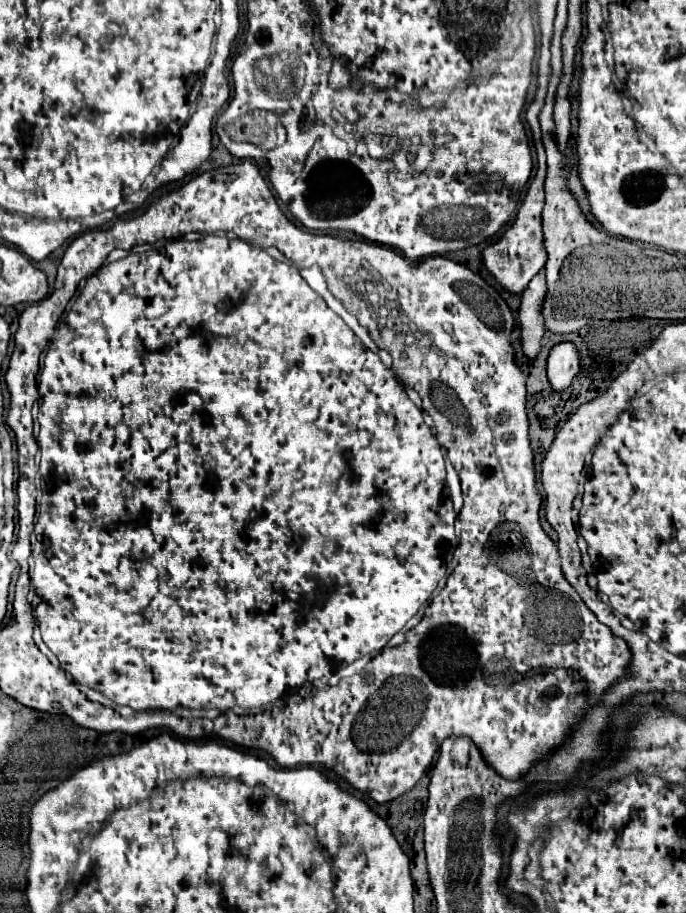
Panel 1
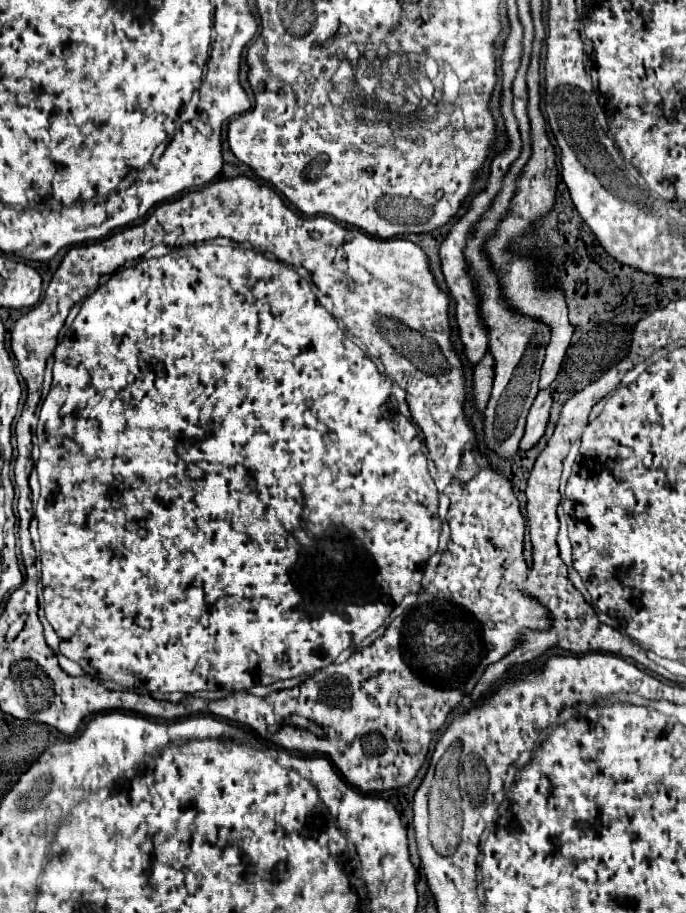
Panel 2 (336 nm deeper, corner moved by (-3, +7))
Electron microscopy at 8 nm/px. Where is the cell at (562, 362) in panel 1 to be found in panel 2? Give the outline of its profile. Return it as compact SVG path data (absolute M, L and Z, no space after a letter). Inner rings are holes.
M543 390L543 392L537 394L537 398L535 398L531 410L529 410L529 416L527 416L525 434L523 434L521 444L519 444L519 450L521 450L521 452L527 452L527 450L531 450L533 446L537 446L537 442L539 442L541 436L545 434L551 404L553 404L553 400L551 400L551 392L549 392L549 390Z

